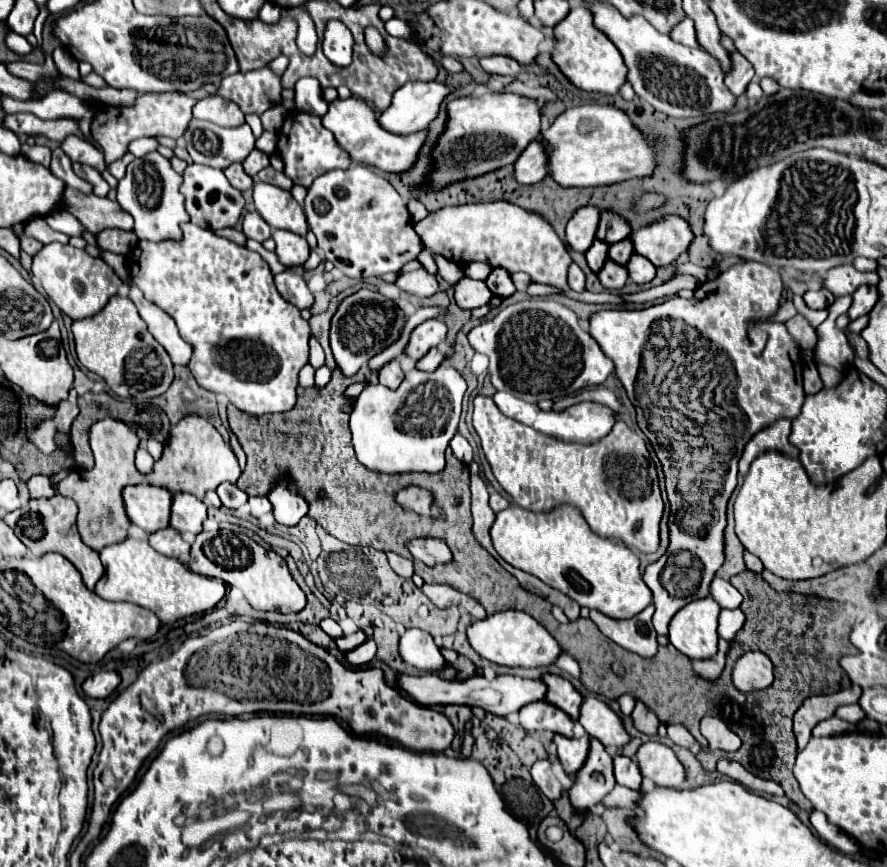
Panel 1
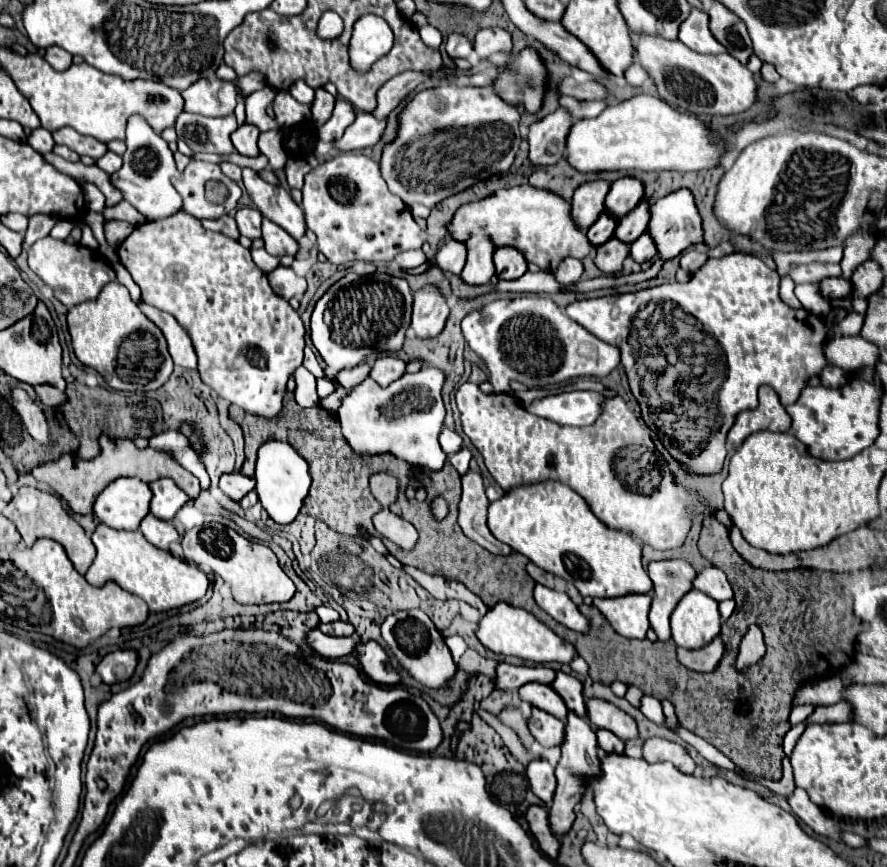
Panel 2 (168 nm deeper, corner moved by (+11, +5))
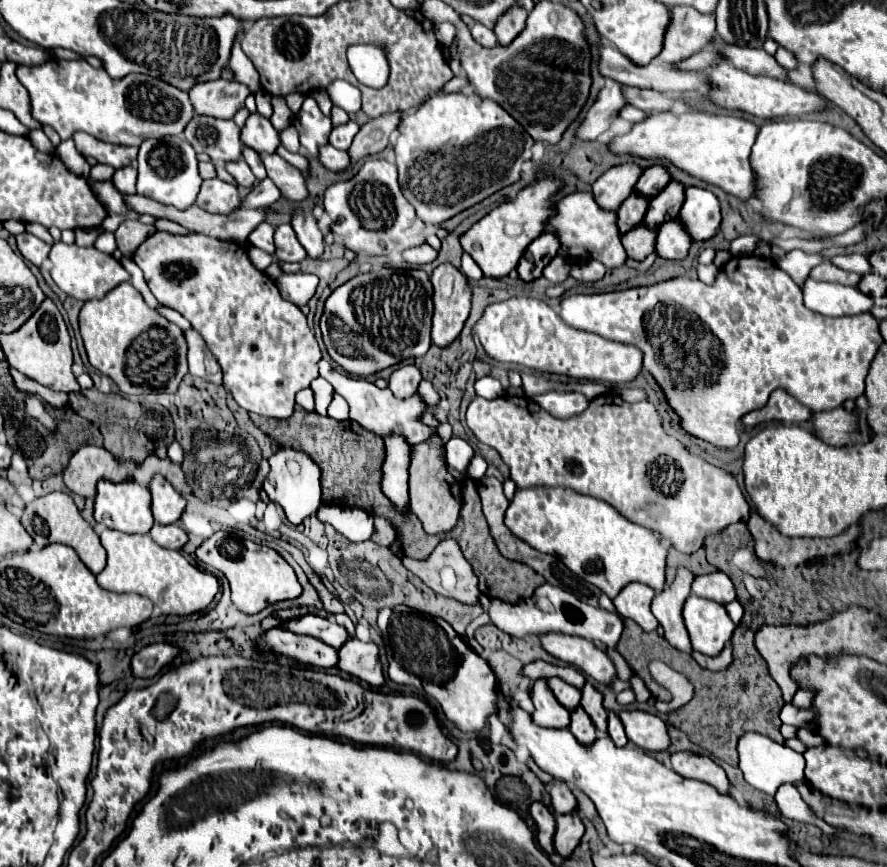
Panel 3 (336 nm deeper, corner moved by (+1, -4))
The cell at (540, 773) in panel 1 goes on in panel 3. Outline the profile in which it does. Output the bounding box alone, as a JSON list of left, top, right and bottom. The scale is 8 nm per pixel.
[550,784,576,814]

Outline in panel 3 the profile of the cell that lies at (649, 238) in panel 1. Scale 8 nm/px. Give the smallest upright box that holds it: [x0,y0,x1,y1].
[680,186,720,240]

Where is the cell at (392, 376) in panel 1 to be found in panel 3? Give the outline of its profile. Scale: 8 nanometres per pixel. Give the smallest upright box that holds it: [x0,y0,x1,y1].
[388,366,422,398]

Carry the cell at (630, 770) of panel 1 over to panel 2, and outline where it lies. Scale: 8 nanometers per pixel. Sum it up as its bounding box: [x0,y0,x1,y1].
[596,731,624,755]

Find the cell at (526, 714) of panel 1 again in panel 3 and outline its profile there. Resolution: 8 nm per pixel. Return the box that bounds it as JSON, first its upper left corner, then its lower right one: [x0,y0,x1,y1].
[548,678,582,710]

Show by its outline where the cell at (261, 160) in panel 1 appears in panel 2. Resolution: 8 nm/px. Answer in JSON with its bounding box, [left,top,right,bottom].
[232,123,260,157]

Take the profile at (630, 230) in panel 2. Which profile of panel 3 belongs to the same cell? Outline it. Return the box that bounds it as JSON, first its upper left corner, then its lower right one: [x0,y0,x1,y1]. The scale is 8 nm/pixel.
[644,180,684,228]

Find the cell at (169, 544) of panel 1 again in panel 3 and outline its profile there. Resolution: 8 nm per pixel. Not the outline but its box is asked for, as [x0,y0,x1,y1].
[150,524,188,550]

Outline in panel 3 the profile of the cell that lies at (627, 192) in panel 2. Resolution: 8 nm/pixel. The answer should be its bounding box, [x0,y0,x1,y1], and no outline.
[636,164,670,196]

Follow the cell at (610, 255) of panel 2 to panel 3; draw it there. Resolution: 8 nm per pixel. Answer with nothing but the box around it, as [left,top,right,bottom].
[622,224,658,260]

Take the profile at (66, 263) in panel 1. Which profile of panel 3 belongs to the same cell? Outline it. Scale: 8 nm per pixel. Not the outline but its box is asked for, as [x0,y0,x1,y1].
[50,242,130,302]

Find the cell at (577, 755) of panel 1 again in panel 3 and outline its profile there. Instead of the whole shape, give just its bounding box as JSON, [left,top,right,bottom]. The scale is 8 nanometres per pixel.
[532,678,570,728]

